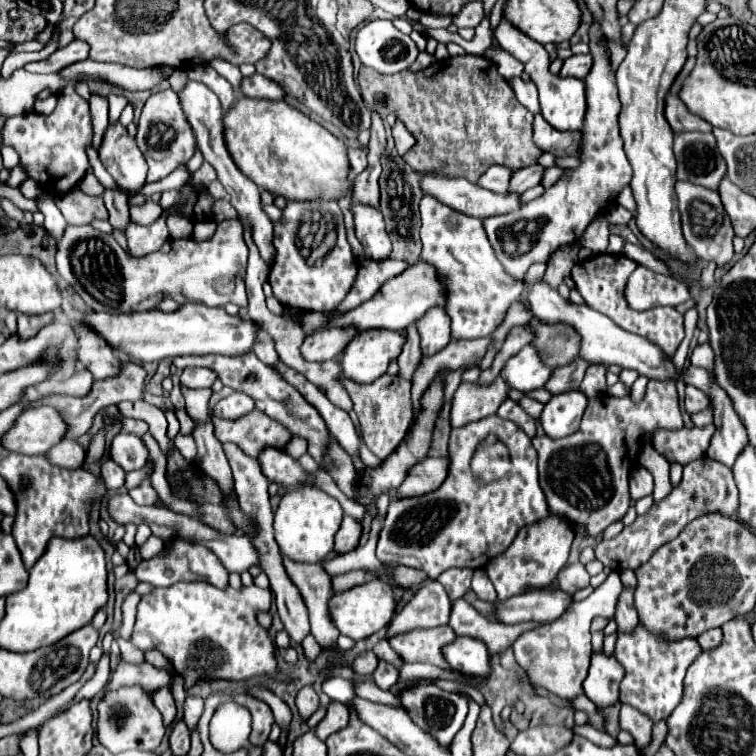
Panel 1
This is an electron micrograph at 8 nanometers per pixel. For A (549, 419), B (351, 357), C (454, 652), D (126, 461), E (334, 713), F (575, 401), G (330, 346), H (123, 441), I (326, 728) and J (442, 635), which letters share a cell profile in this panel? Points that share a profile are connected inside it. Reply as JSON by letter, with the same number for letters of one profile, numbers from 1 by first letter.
{"A":1,"B":2,"C":3,"D":4,"E":5,"F":1,"G":6,"H":4,"I":5,"J":7}

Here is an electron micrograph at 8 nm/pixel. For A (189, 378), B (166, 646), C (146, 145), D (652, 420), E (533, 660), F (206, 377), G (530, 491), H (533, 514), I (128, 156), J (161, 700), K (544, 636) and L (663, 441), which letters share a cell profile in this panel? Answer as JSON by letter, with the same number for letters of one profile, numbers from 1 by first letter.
{"A":1,"B":2,"C":3,"D":4,"E":5,"F":1,"G":6,"H":6,"I":7,"J":8,"K":5,"L":9}

